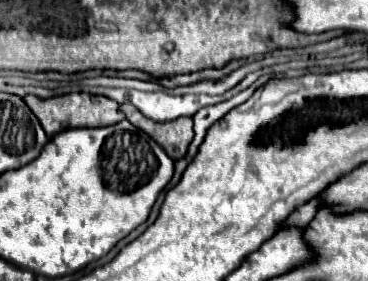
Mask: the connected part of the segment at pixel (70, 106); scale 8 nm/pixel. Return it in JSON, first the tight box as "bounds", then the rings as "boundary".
{"bounds":[25,93,125,137],"boundary":[[[71,93],[71,95],[59,95],[51,99],[39,99],[35,95],[25,97],[27,107],[37,115],[41,125],[45,127],[45,133],[53,137],[55,133],[63,129],[73,129],[73,127],[107,127],[113,123],[119,123],[125,119],[125,115],[119,109],[119,103],[101,97],[101,95],[89,95],[89,93]]]}

